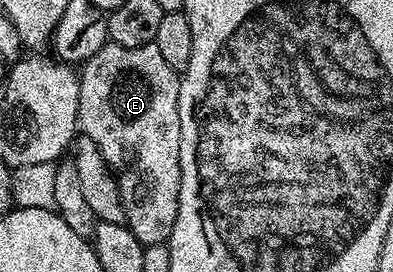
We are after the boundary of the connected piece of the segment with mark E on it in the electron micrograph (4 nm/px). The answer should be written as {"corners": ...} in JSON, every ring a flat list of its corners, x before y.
{"corners":[[107,43,79,69,80,101,78,128,98,146,102,158,111,166,126,210,124,223,145,246,167,244,178,218,180,205,180,123,178,122,178,94,180,76,158,54,155,44,127,48]]}

